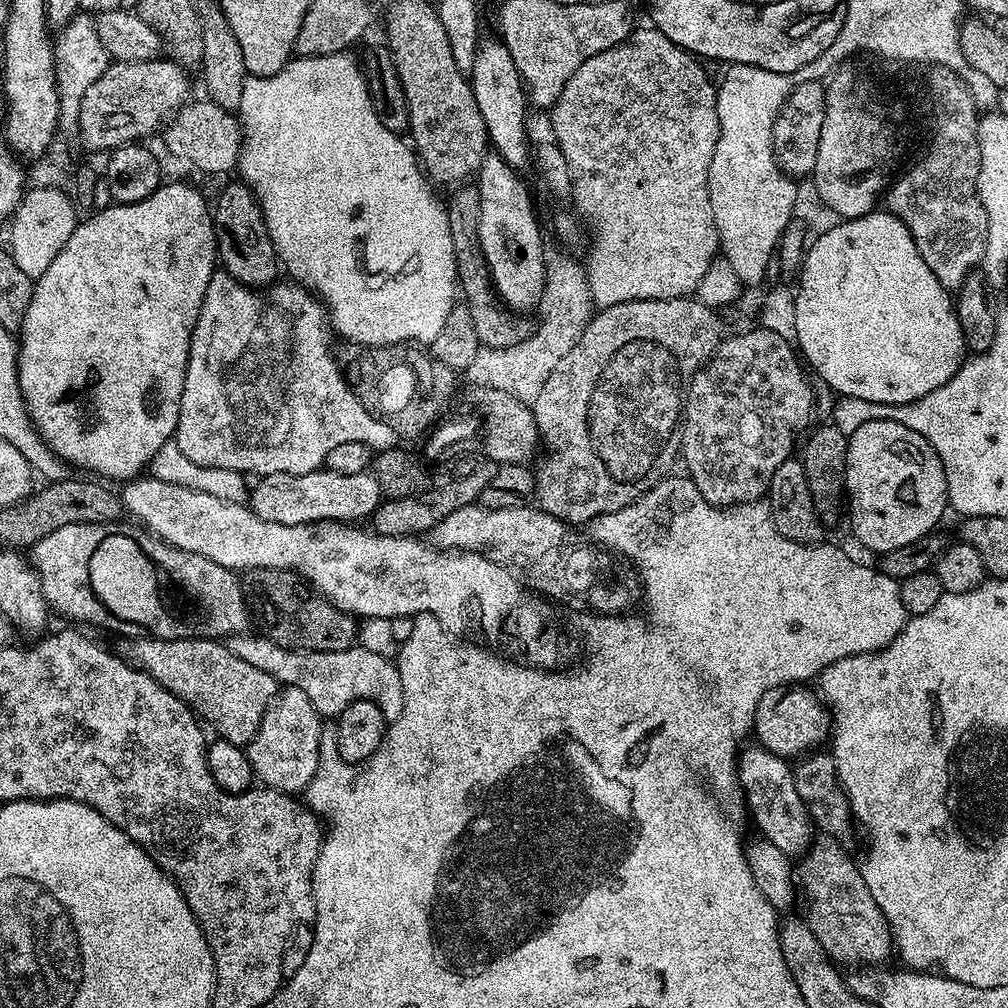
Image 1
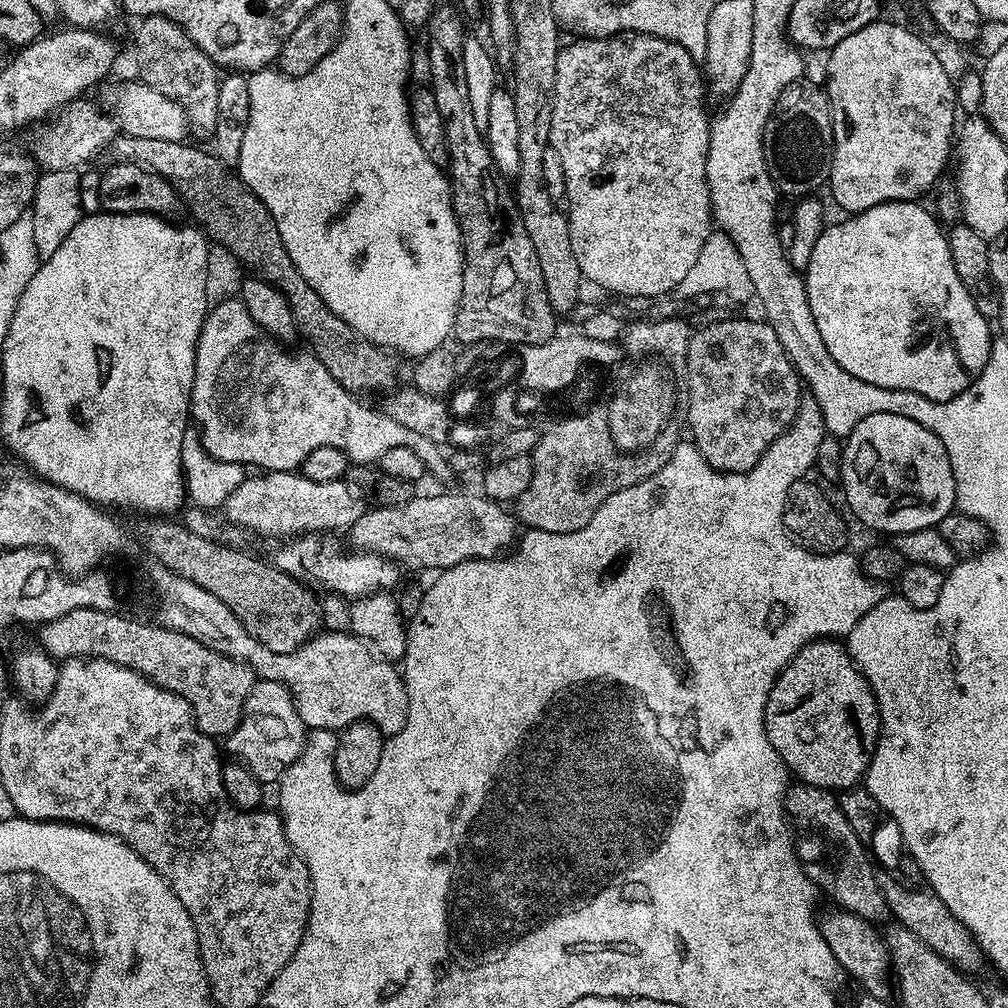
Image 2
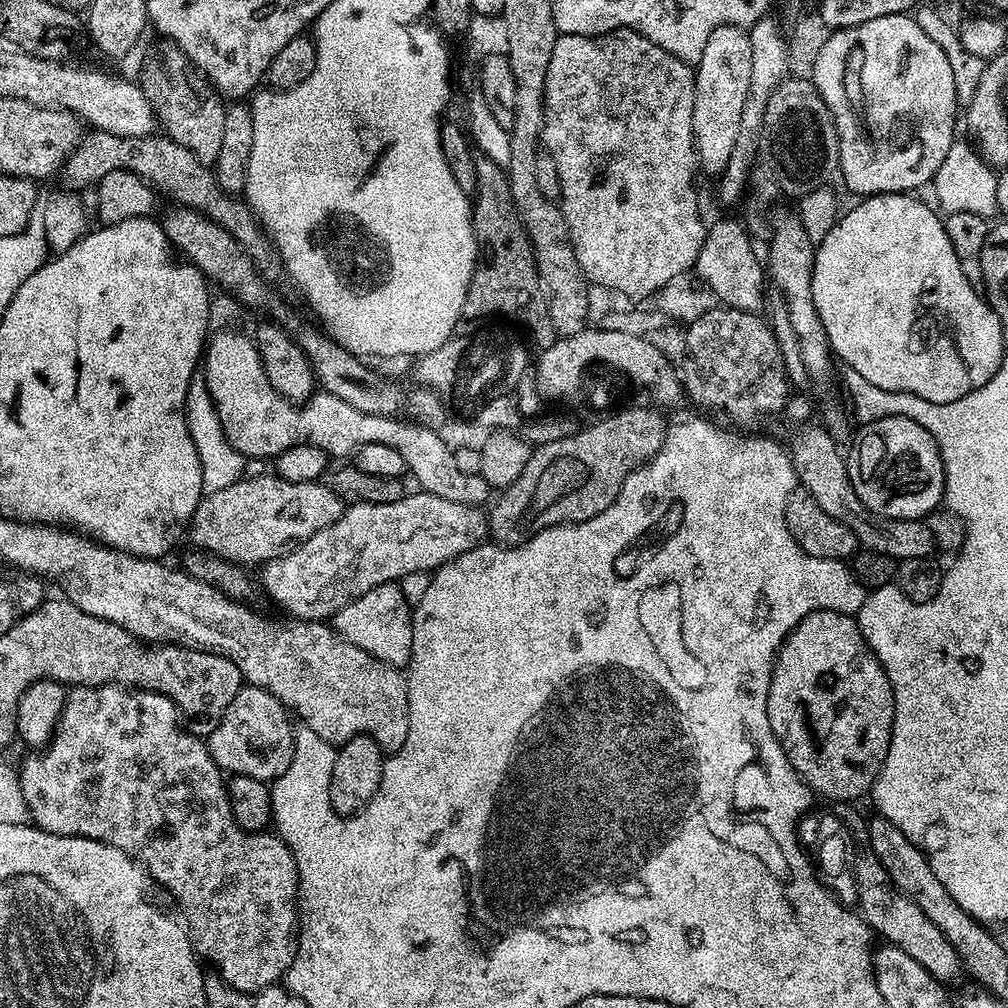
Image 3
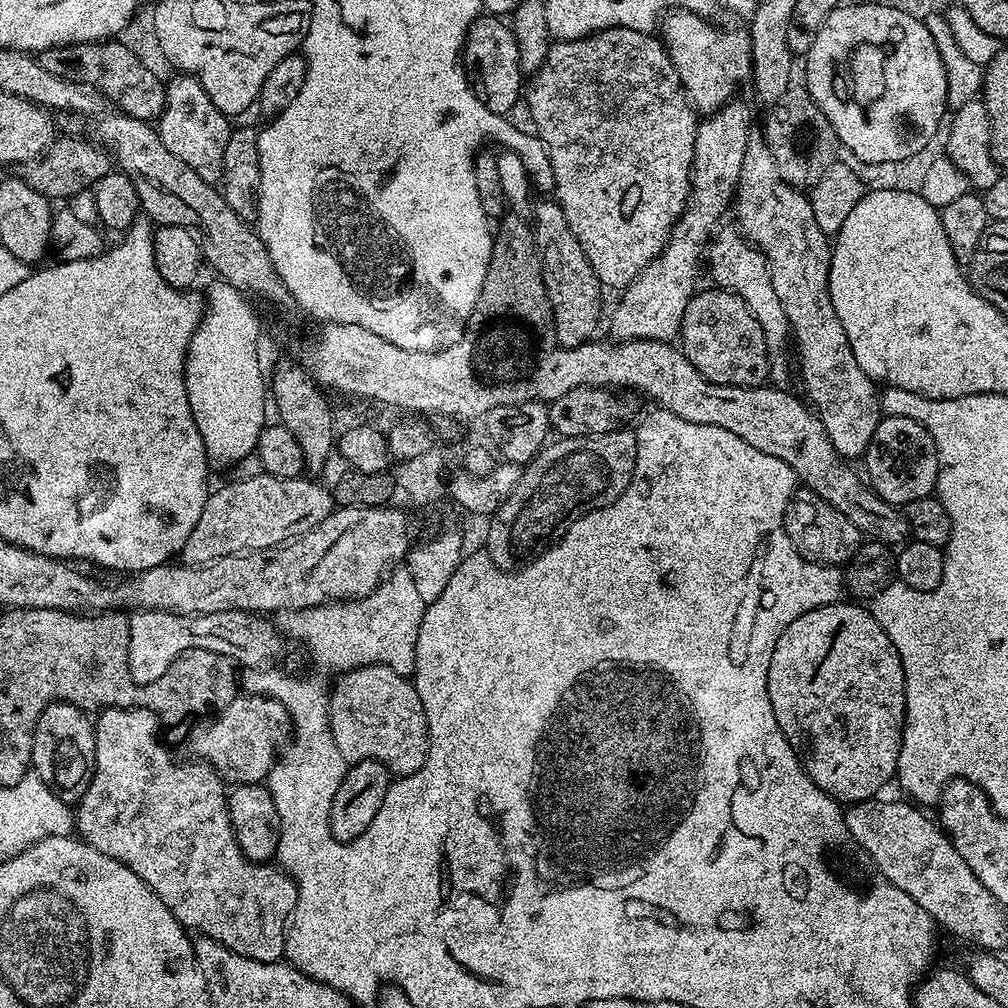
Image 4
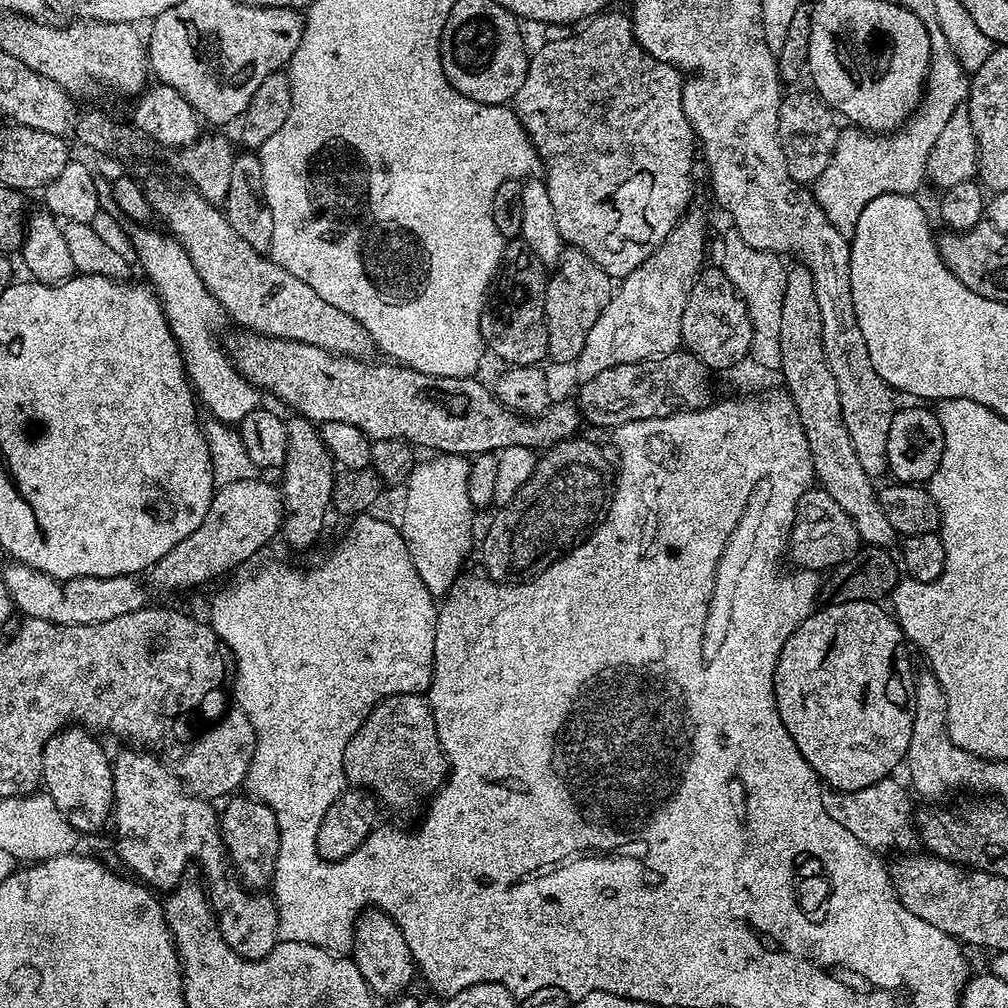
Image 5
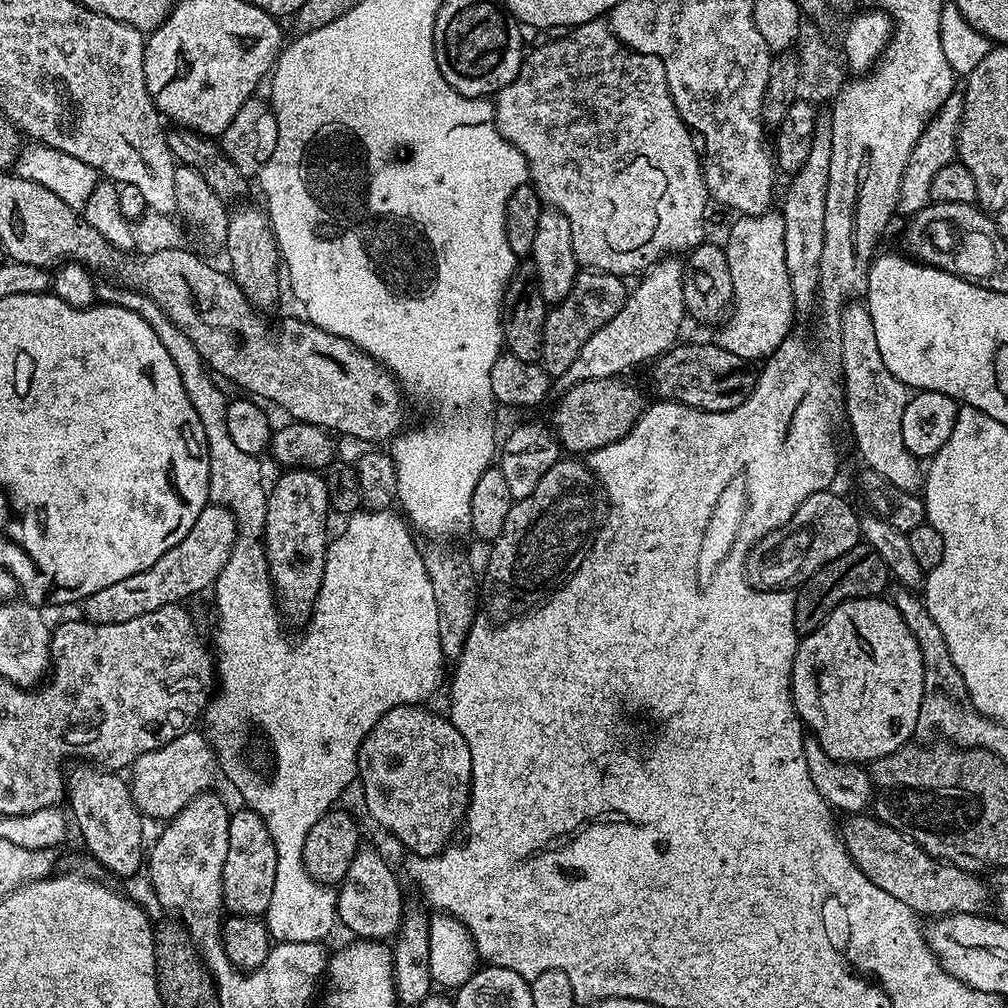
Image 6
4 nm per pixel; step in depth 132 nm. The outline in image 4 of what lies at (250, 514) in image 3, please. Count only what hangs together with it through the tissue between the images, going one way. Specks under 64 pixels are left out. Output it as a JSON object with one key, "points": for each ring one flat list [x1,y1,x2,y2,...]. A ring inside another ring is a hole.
{"points":[[259,475,224,484,209,495,198,526,190,530,190,538,183,546,185,565,209,565,226,555,256,552,283,544,297,533,316,528,334,511,333,493,320,484,305,478,283,480]]}

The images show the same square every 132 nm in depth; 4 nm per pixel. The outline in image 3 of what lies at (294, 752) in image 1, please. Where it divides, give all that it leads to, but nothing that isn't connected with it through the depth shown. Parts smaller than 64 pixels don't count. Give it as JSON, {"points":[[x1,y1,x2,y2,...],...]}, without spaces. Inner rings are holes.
{"points":[[241,687,234,702,215,721,216,729,206,736,212,761,232,776,249,776,265,782,277,780,290,766,296,749,296,736,288,716,289,709,265,688]]}

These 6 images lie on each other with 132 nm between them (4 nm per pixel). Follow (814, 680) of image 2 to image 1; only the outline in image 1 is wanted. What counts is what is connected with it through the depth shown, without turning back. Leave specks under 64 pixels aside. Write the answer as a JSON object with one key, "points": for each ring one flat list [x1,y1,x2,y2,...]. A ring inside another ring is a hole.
{"points":[[785,686,783,688,768,688,766,694,756,707,756,716,752,720,754,736,757,736,759,747,774,753,781,758,799,758,813,750,819,749,820,744,829,739,830,736,830,712,822,703,821,697,815,691,812,692,808,686]]}

